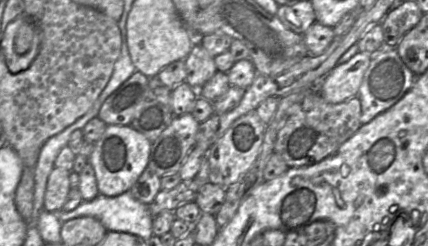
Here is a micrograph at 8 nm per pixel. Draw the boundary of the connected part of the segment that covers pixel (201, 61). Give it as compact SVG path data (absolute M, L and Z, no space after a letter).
M199 43L194 44L184 63L185 83L194 89L202 87L218 71L214 58Z

